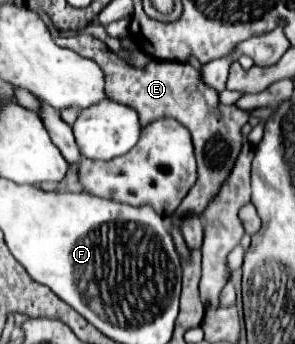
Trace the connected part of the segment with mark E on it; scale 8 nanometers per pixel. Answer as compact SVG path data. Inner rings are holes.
M77 34L77 36L59 36L55 40L59 46L67 46L75 50L77 54L95 60L103 68L105 84L107 84L107 96L119 104L125 104L129 108L135 108L139 112L139 122L143 126L151 124L153 120L161 116L171 116L179 120L185 128L189 128L193 136L193 146L195 146L195 156L197 156L197 168L199 168L199 178L195 186L189 190L181 206L177 208L173 218L183 218L187 212L197 212L201 214L207 206L207 202L215 196L223 180L227 178L229 170L233 168L239 150L241 150L241 128L249 118L249 112L233 106L223 106L219 102L219 94L213 88L207 88L201 82L199 70L195 70L189 64L175 64L175 62L165 62L165 60L151 60L147 68L131 68L127 66L117 54L113 54L105 42L89 36L89 34Z

